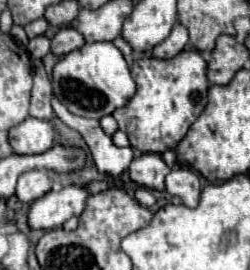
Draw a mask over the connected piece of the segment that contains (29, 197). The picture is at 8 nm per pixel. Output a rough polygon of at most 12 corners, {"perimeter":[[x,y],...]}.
{"perimeter":[[25,171],[17,181],[17,199],[33,203],[53,181],[47,171]]}

